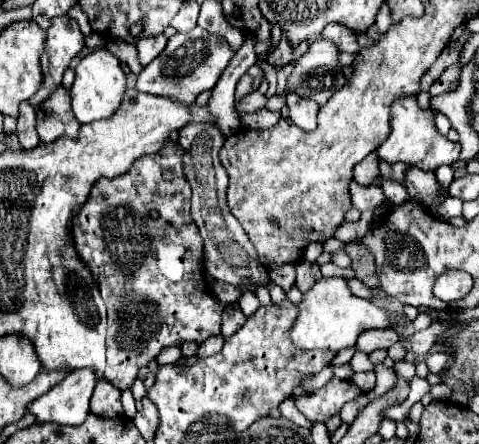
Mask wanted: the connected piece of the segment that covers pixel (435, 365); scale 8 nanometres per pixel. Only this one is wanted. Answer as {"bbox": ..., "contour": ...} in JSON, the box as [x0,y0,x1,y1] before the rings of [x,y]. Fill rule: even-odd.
{"bbox":[425,352,449,374],"contour":[[[436,352],[429,354],[425,359],[429,373],[436,374],[443,370],[448,358],[449,357],[445,352]]]}

